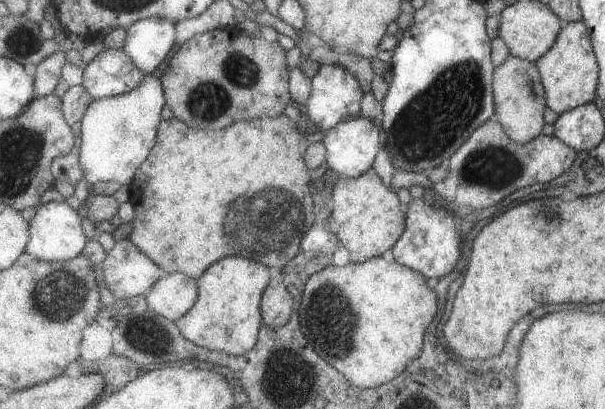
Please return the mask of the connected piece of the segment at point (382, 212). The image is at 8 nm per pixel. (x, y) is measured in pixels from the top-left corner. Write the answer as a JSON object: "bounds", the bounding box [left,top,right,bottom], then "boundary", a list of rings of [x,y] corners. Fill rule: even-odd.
{"bounds":[330,169,405,263],"boundary":[[[374,169],[368,170],[357,178],[341,177],[333,186],[332,202],[330,204],[333,210],[332,218],[339,226],[337,233],[340,244],[345,245],[351,251],[353,263],[362,263],[383,254],[402,236],[403,218],[405,216],[403,216],[402,204],[399,204],[399,198],[395,196],[395,193],[383,186],[381,176]]]}

